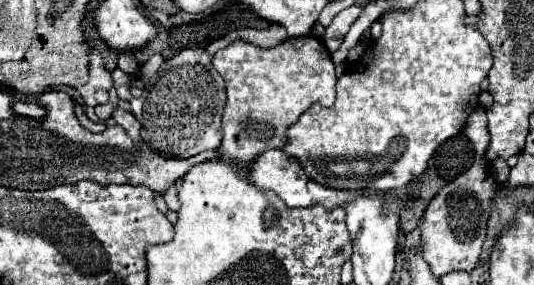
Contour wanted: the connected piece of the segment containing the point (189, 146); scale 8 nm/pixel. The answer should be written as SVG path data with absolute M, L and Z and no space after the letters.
M184 48L160 66L140 98L128 98L132 114L142 124L140 136L152 152L164 158L190 158L220 146L220 116L226 104L226 92L224 80L212 68L210 60L202 48Z

